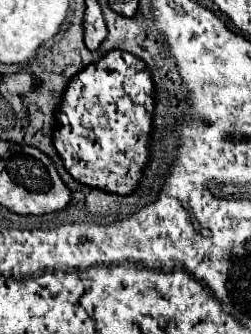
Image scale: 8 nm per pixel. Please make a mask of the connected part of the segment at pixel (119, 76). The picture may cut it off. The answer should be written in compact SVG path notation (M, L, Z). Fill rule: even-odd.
M109 51L97 63L91 63L79 71L69 87L63 91L63 101L57 115L57 133L53 133L53 145L63 159L67 173L89 187L97 187L109 193L129 195L141 179L141 171L147 165L149 155L149 131L153 117L155 87L145 63L127 51Z

